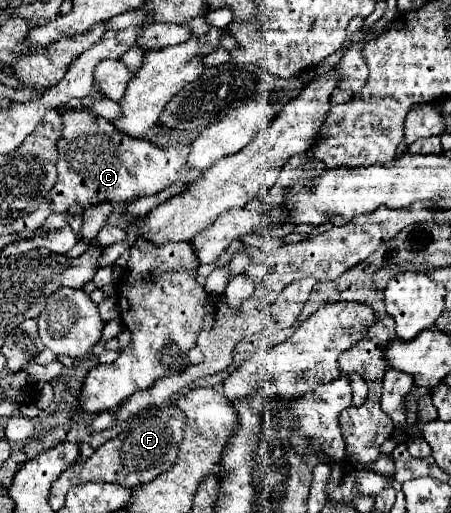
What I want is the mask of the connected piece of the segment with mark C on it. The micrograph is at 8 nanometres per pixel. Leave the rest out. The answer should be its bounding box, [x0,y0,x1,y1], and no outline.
[39,111,201,215]

